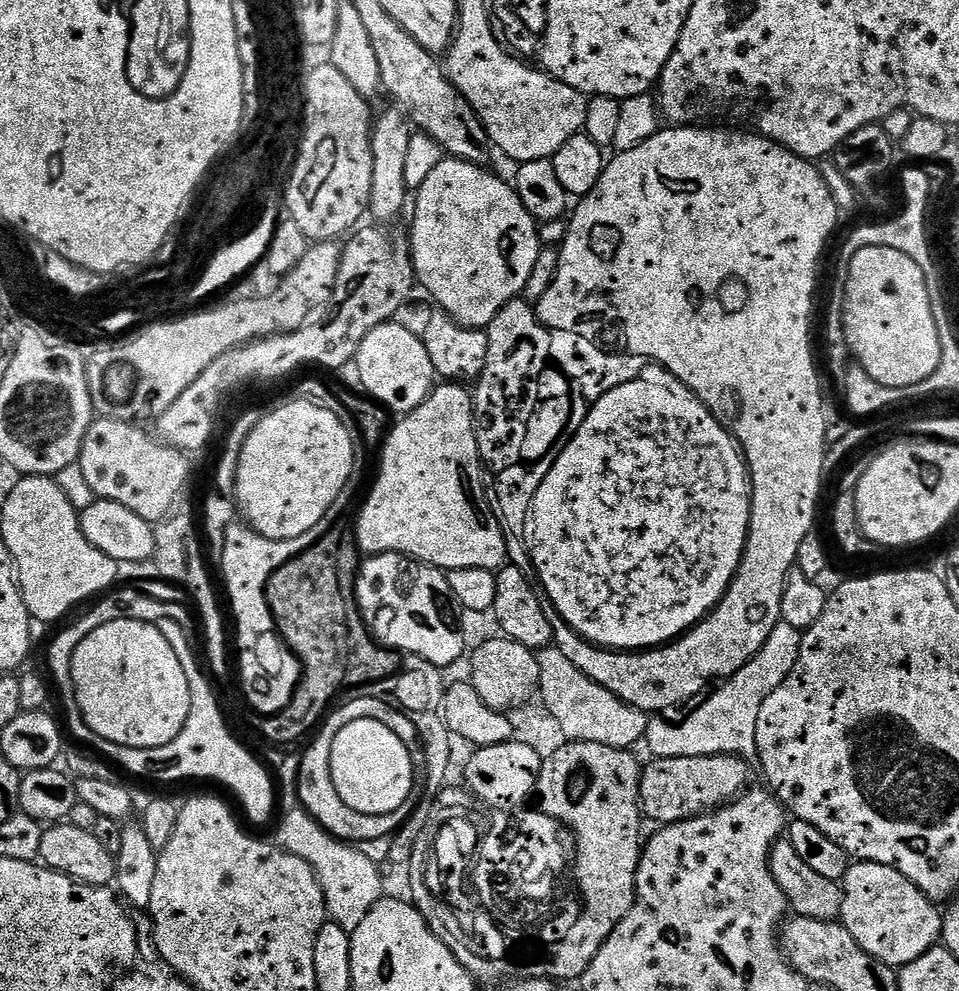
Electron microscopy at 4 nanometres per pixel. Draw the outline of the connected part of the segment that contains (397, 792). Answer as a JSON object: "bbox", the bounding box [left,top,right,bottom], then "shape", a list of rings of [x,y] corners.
{"bbox":[330,720,414,816],"shape":[[[355,720],[350,722],[334,738],[334,746],[330,750],[330,770],[334,778],[334,786],[338,786],[338,794],[342,794],[342,802],[350,806],[353,812],[361,812],[367,816],[381,816],[398,810],[408,801],[408,795],[414,791],[412,784],[413,753],[404,745],[402,738],[394,734],[384,725],[383,720]]]}

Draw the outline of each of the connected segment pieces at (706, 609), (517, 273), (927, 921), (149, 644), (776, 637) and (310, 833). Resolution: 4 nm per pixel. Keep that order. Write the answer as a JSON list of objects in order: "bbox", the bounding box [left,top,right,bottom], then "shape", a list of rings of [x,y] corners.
[{"bbox":[530,366,752,650],"shape":[[[644,366],[640,380],[609,387],[595,397],[588,409],[578,434],[558,454],[545,480],[534,495],[530,515],[530,551],[536,575],[549,598],[560,612],[561,618],[585,640],[609,650],[651,650],[681,636],[700,623],[719,604],[740,559],[744,557],[744,544],[748,540],[748,523],[752,517],[752,482],[743,451],[731,432],[719,424],[712,411],[693,394],[683,382],[659,366]]]},{"bbox":[410,158,542,329],"shape":[[[445,158],[444,161],[432,172],[426,182],[422,182],[420,188],[415,189],[414,204],[416,209],[412,212],[412,236],[410,235],[410,251],[412,254],[412,265],[416,270],[416,279],[421,289],[425,288],[430,295],[436,299],[435,307],[441,312],[445,312],[450,318],[454,318],[464,328],[483,328],[487,329],[488,323],[506,306],[510,301],[517,299],[523,293],[526,282],[530,278],[530,270],[534,270],[534,262],[538,262],[538,254],[542,250],[540,243],[540,233],[537,221],[533,220],[532,215],[522,206],[518,198],[515,187],[504,180],[499,180],[492,172],[487,172],[487,167],[471,164],[465,160],[453,160]]]},{"bbox":[839,860,942,969],"shape":[[[869,860],[853,863],[842,881],[844,897],[839,923],[874,958],[891,968],[901,969],[912,964],[922,954],[937,947],[942,936],[942,912],[927,900],[898,870]]]},{"bbox":[72,620,190,746],"shape":[[[116,620],[98,626],[74,650],[72,682],[81,717],[90,730],[122,746],[166,746],[178,738],[190,714],[186,670],[155,623]]]},{"bbox":[644,622,803,760],"shape":[[[783,622],[776,624],[774,630],[770,630],[770,638],[766,638],[762,650],[758,650],[746,666],[723,681],[709,700],[701,699],[695,705],[697,708],[681,724],[672,725],[664,720],[668,718],[649,719],[644,740],[653,752],[651,755],[661,760],[699,756],[755,757],[758,714],[762,711],[762,702],[766,702],[774,690],[781,688],[786,678],[790,678],[790,670],[794,670],[798,662],[803,641],[801,629]]]},{"bbox":[274,806,384,933],"shape":[[[299,806],[293,808],[293,812],[288,812],[281,818],[280,829],[277,830],[276,837],[274,837],[275,843],[283,848],[285,852],[302,858],[302,862],[306,862],[314,870],[314,874],[324,891],[324,901],[328,907],[331,923],[342,926],[342,930],[346,930],[348,933],[358,930],[358,926],[362,926],[362,918],[366,918],[366,914],[370,914],[373,906],[384,896],[381,869],[370,859],[366,858],[365,855],[360,854],[356,846],[346,844],[343,840],[336,840],[332,837],[303,808]]]}]

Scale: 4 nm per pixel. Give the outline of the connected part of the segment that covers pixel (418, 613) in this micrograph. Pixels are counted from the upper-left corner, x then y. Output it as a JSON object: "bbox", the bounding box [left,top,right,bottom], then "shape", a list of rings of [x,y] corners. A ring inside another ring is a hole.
{"bbox":[356,552,463,670],"shape":[[[399,552],[369,555],[356,577],[356,605],[376,643],[401,654],[420,656],[441,670],[459,665],[463,649],[457,629],[462,620],[450,582],[441,569]]]}

